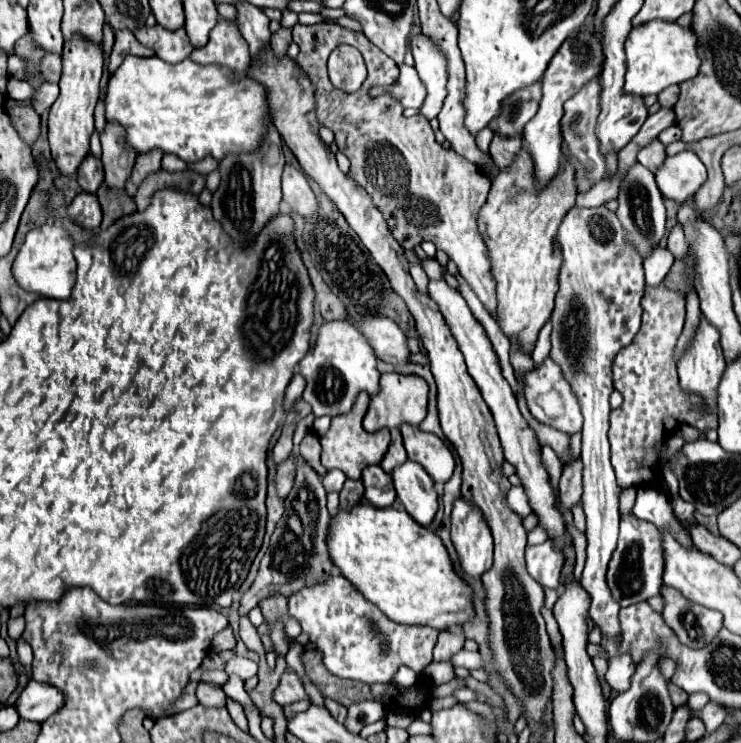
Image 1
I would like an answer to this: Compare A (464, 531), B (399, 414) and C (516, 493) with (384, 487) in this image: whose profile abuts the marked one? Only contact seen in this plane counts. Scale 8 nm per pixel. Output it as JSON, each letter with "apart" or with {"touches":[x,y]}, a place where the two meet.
{"A":"apart","B":"apart","C":"apart"}

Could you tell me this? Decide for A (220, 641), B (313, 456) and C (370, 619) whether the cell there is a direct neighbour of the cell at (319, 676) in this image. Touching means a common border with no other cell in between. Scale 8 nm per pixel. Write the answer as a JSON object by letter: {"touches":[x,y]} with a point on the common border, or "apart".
{"A":"apart","B":"apart","C":{"touches":[335,674]}}

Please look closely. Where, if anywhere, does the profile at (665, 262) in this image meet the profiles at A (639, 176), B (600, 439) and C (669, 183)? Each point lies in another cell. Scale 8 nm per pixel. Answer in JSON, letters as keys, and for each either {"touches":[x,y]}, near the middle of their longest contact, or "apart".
{"A":{"touches":[650,251]},"B":{"touches":[643,270]},"C":"apart"}

